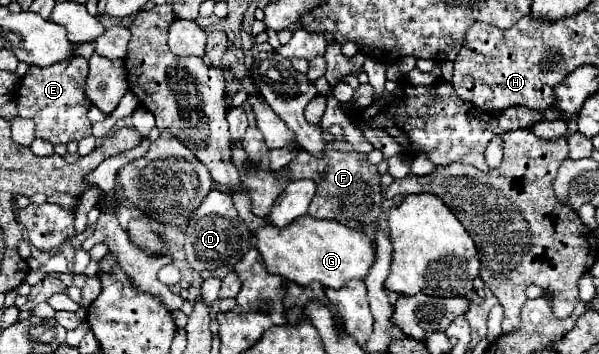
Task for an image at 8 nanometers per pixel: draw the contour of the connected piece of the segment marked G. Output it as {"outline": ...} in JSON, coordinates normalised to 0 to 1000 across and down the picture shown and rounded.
{"outline":[[[518,607],[487,624],[474,647],[461,647],[457,636],[431,647],[427,698],[451,771],[461,771],[497,805],[531,794],[534,805],[554,816],[571,816],[588,788],[608,794],[628,726],[624,686],[611,658],[584,647],[564,624],[524,619]]]}

